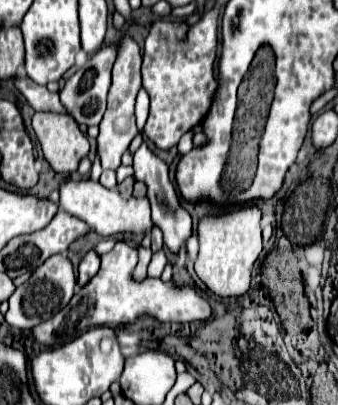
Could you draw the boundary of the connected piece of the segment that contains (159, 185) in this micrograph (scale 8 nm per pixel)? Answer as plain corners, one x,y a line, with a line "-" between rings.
142,143
140,149
134,153
134,171
136,171
136,179
144,181
148,187
148,201
152,205
152,221
162,229
164,243
170,247
170,251
178,253
180,247
184,245
184,241
192,235
192,219
190,219
188,211
182,207
180,195
178,195
174,183
170,181
168,165
160,157
156,157
148,149
146,143

